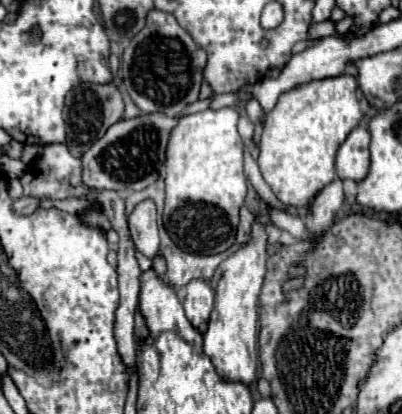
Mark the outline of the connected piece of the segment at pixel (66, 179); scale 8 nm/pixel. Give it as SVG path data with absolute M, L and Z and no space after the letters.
M48 144L44 146L42 156L30 164L28 172L20 178L24 186L26 196L40 196L40 198L50 198L50 200L64 200L64 198L84 198L84 194L90 190L82 184L80 180L82 168L80 160L74 158L64 144Z

